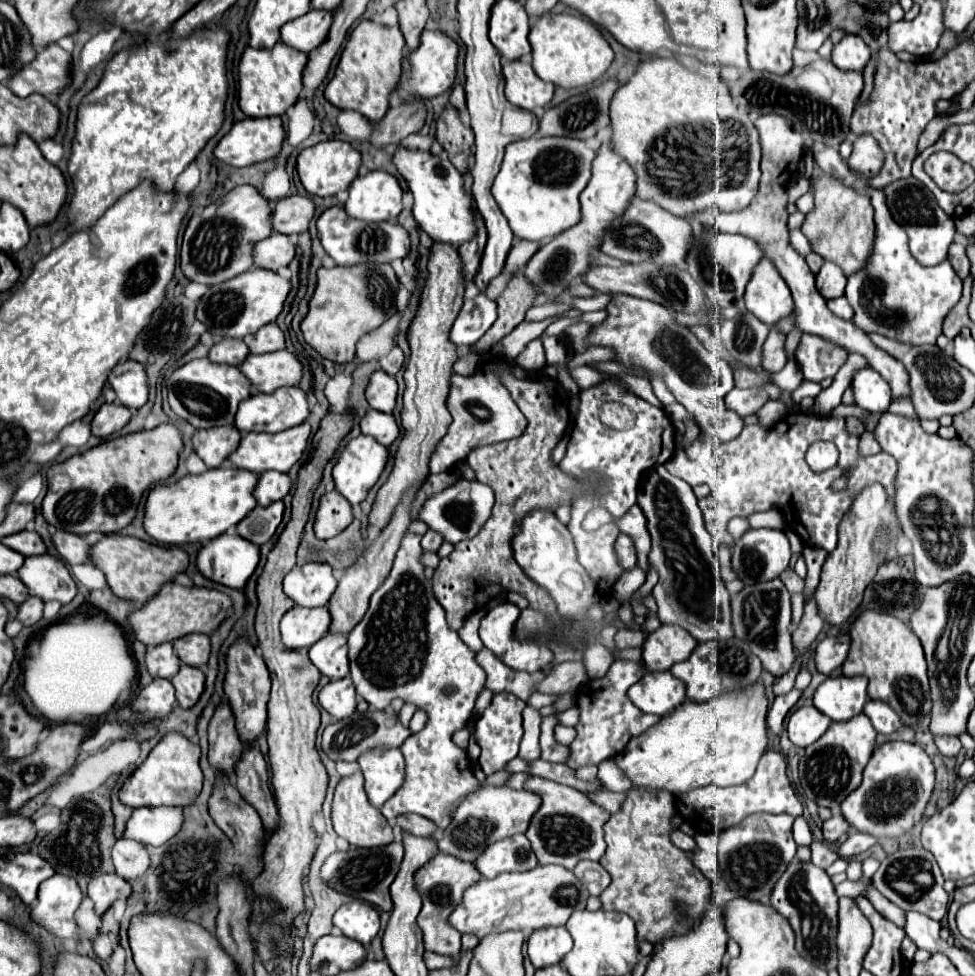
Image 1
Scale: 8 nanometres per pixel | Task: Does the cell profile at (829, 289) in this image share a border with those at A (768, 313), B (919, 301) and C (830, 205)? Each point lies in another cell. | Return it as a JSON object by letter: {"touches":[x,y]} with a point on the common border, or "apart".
{"A":"apart","B":{"touches":[845,286]},"C":{"touches":[837,266]}}

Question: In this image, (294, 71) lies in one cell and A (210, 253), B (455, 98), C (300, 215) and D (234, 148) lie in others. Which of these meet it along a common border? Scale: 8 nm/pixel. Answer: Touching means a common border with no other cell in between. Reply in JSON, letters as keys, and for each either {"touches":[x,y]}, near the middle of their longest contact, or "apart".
{"A":"apart","B":"apart","C":"apart","D":{"touches":[264,116]}}

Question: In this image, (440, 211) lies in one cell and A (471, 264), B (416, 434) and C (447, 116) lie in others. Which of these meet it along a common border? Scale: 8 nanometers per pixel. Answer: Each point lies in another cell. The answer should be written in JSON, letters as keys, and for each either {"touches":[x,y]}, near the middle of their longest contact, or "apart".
{"A":{"touches":[469,241]},"B":{"touches":[446,243]},"C":{"touches":[453,164]}}

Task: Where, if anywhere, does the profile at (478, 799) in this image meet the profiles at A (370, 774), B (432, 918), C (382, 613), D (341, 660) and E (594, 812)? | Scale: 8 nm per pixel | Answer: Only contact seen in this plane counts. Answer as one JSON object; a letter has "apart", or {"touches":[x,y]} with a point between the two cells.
{"A":"apart","B":{"touches":[455,856]},"C":{"touches":[456,804]},"D":"apart","E":{"touches":[538,807]}}

